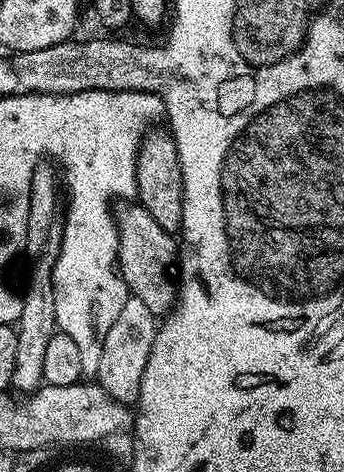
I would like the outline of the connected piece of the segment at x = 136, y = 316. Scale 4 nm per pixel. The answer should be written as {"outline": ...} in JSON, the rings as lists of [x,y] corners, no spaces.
{"outline":[[[128,296],[116,322],[105,335],[105,344],[101,344],[101,360],[97,364],[97,383],[113,400],[124,404],[138,403],[141,380],[145,376],[145,364],[153,348],[156,329],[157,315],[149,312],[149,307],[141,300]]]}

